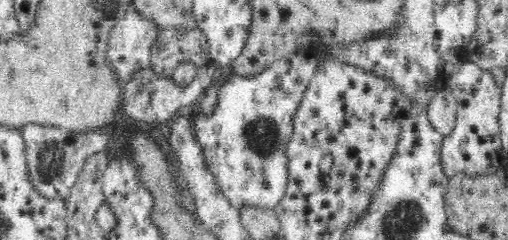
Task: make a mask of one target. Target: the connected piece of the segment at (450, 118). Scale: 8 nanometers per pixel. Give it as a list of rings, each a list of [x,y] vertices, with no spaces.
[[[443,89],[438,91],[435,97],[431,97],[425,112],[435,129],[439,129],[439,133],[446,136],[455,127],[458,101],[451,90]]]

